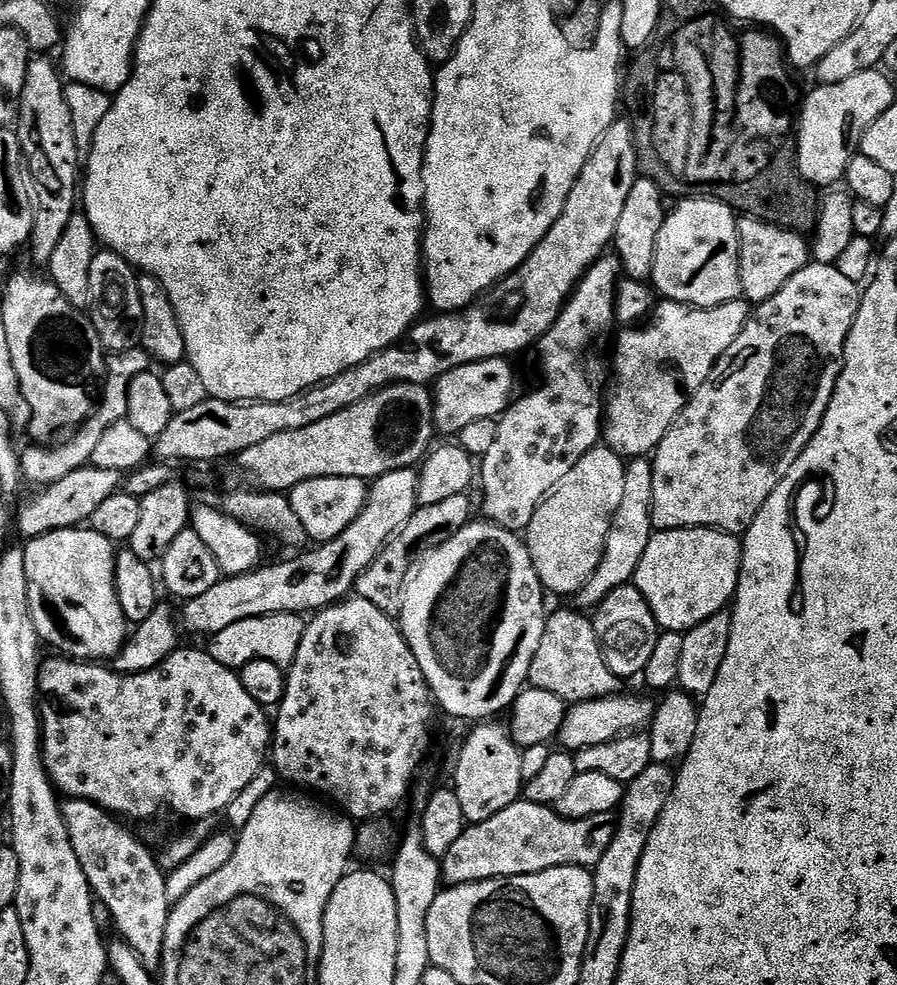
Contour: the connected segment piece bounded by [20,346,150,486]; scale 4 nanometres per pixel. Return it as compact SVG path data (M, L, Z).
M139 346L130 349L129 352L113 355L108 361L106 383L102 389L102 395L95 405L94 414L89 416L79 428L67 437L69 440L65 444L57 443L55 446L32 446L36 448L23 449L20 452L20 467L23 479L27 483L29 480L30 483L36 484L32 486L43 486L58 482L62 478L66 478L66 474L74 474L74 470L85 467L91 461L94 449L97 448L102 434L106 434L106 430L110 426L114 426L114 422L127 417L130 384L134 382L134 378L138 378L138 374L149 371L149 368L150 357Z

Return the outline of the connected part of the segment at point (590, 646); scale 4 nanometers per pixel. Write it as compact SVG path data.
M556 612L547 617L544 622L542 642L538 646L538 654L534 654L534 662L530 664L528 684L534 688L550 690L561 696L566 702L579 702L581 700L596 700L600 696L615 696L621 691L621 677L610 670L604 657L604 649L600 646L600 639L596 636L596 625L591 619L580 612Z

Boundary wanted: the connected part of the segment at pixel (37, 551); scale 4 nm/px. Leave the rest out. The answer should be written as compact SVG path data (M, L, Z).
M77 526L33 536L23 545L26 554L26 586L30 586L30 614L41 641L57 653L77 660L104 662L124 647L130 625L116 589L117 545L91 526Z

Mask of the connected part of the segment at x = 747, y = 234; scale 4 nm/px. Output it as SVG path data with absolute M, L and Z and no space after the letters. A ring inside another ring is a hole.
M741 215L738 220L740 235L740 291L749 301L763 302L774 298L798 270L810 263L810 244L801 233L791 228L769 224L756 216Z

